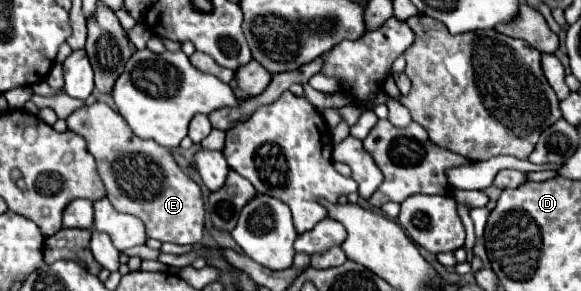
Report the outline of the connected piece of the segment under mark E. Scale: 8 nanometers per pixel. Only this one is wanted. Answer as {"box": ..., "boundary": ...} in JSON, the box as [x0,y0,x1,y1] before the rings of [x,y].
{"box":[66,101,204,245],"boundary":[[[100,101],[76,109],[66,123],[70,131],[86,139],[108,189],[108,199],[118,211],[142,219],[146,235],[162,243],[198,245],[202,241],[204,201],[200,187],[178,167],[168,149],[156,145],[156,141],[136,137],[124,117]]]}

